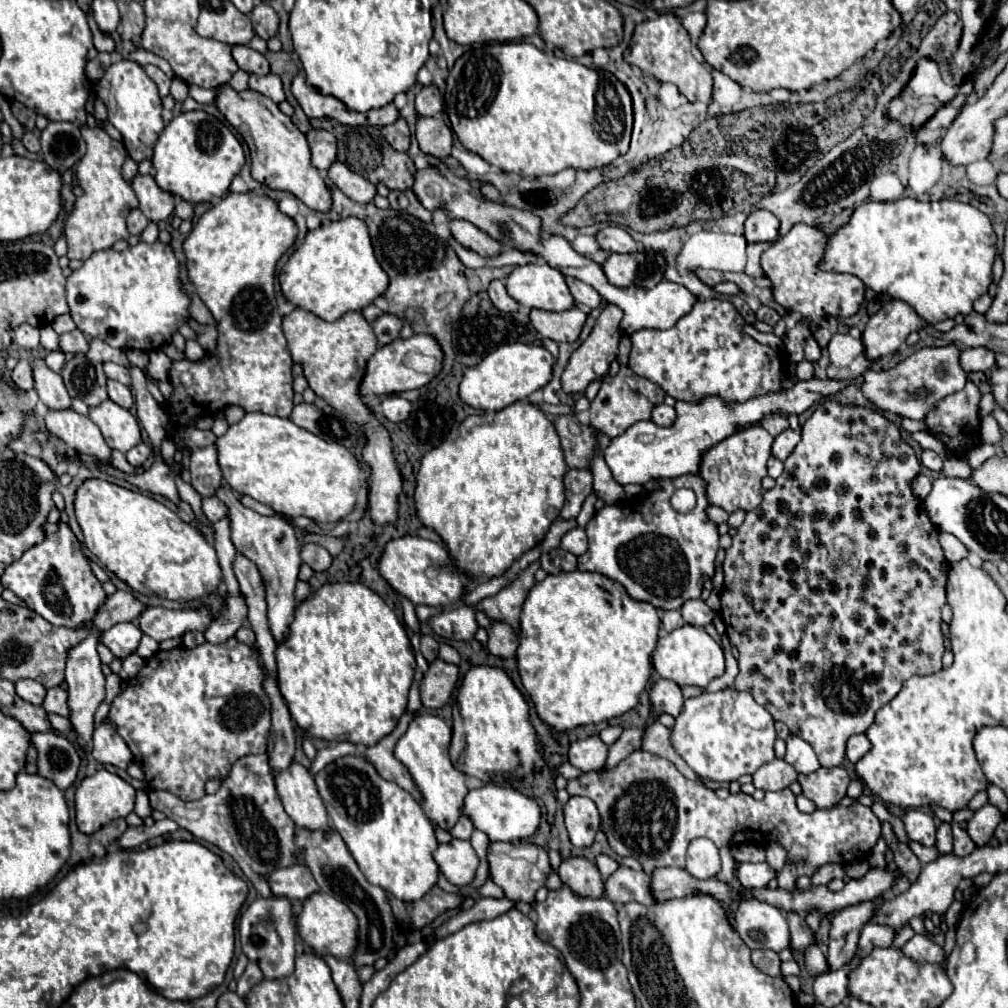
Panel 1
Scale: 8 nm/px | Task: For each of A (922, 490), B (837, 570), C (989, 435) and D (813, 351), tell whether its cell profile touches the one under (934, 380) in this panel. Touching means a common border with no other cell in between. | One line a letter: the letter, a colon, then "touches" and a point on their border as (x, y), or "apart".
A: apart
B: touches (875, 408)
C: apart
D: apart

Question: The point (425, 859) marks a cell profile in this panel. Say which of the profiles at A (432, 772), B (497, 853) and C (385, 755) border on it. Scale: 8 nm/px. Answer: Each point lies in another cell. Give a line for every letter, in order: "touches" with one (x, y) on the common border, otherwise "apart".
A: touches (423, 810)
B: apart
C: touches (386, 778)

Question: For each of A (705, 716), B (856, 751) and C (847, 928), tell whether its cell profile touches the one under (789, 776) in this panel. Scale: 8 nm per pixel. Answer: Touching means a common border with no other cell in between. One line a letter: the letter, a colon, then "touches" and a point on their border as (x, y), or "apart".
A: touches (763, 764)
B: apart
C: apart

